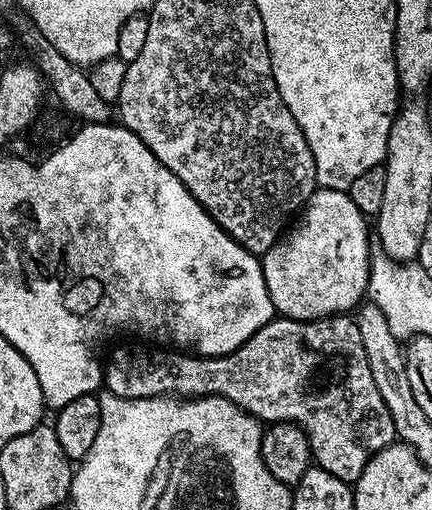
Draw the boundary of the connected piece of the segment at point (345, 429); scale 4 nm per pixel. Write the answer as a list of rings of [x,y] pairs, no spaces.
[[[334,314],[331,318],[299,322],[293,318],[276,316],[258,328],[258,332],[254,332],[246,344],[221,358],[177,352],[156,344],[136,345],[140,346],[120,346],[112,355],[107,355],[103,381],[107,393],[119,398],[175,396],[181,400],[215,396],[230,400],[264,424],[294,422],[306,432],[315,465],[330,472],[330,476],[338,476],[338,480],[343,482],[355,484],[369,460],[379,450],[397,441],[390,412],[370,374],[370,365],[366,360],[362,335],[358,332],[355,317]]]

